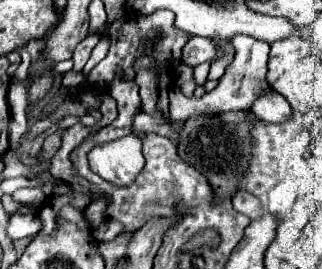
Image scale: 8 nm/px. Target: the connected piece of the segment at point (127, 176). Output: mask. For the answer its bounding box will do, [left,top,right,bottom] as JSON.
[90,135,144,185]

